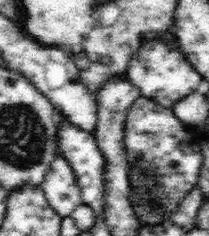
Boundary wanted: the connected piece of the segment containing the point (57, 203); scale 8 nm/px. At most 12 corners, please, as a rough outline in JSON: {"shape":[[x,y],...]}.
{"shape":[[63,156],[39,186],[62,219],[84,204],[76,176]]}

